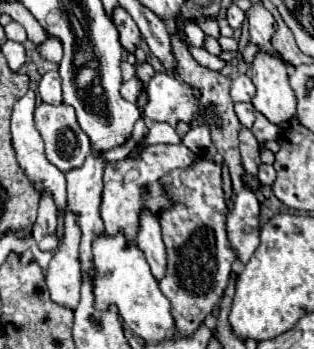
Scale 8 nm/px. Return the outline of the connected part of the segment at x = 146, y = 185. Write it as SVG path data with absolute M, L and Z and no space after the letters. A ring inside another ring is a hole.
M154 144L144 148L144 152L138 158L128 158L120 162L106 162L104 170L104 194L102 194L102 220L106 226L108 236L124 234L128 244L134 244L136 234L140 230L140 214L144 210L160 216L164 210L174 206L174 200L166 192L162 178L176 170L176 168L188 168L198 160L198 154L188 150L184 144L170 146L170 144Z

